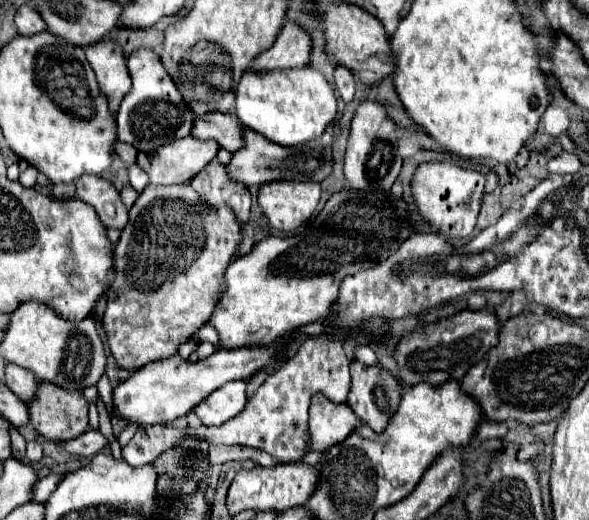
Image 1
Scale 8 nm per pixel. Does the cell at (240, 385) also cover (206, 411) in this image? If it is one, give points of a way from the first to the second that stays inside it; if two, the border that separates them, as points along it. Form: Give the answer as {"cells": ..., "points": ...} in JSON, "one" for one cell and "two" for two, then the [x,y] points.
{"cells":"one","points":[[232,406],[213,416]]}

